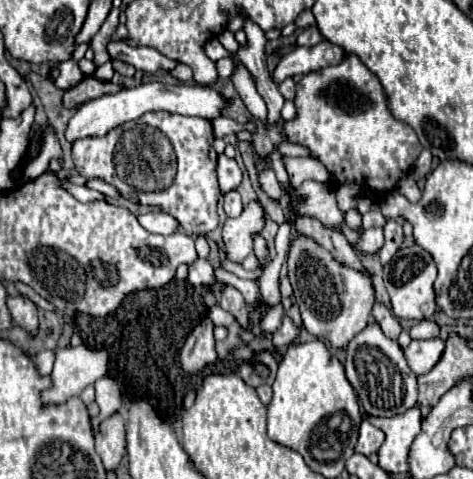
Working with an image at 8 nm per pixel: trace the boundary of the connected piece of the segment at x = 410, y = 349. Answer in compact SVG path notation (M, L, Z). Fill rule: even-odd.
M414 339L406 349L406 359L410 369L416 375L424 375L428 373L440 359L444 351L444 341L442 339Z

